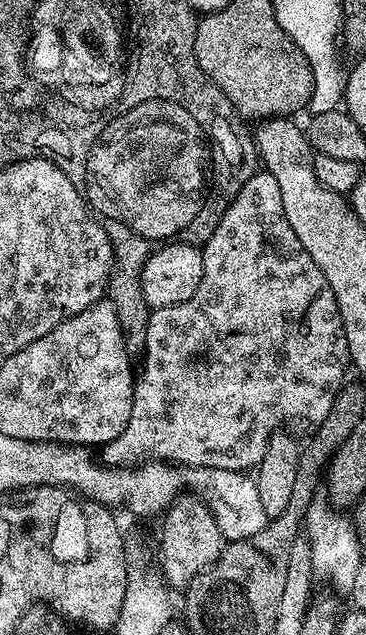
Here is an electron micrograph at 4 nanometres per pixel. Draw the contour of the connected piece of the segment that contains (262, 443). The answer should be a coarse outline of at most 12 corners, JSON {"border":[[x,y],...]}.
{"border":[[265,169],[154,308],[105,451],[250,472],[349,371]]}

